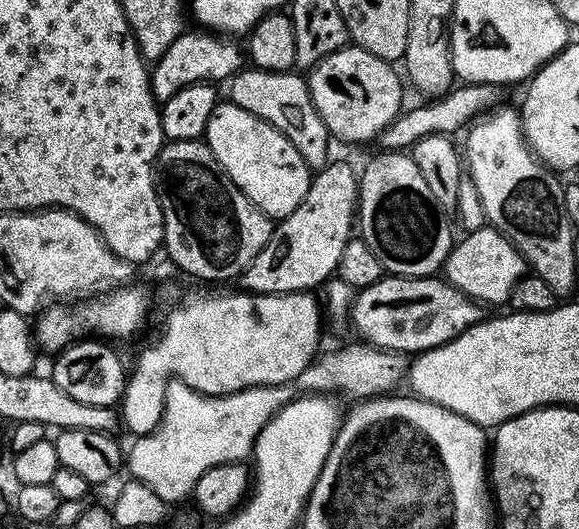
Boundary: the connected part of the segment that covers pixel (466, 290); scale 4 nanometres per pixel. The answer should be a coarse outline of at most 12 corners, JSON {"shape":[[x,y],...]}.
{"shape":[[487,224],[455,243],[442,277],[476,302],[504,306],[524,257]]}

